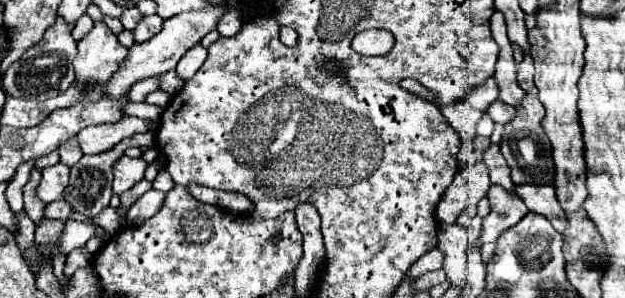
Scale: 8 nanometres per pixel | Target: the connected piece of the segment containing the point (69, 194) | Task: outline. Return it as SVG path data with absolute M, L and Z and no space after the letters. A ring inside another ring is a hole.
M154 133L135 134L135 136L119 142L117 146L113 146L113 148L107 150L107 152L93 154L93 156L83 156L83 158L71 168L71 182L69 182L69 188L67 188L67 192L65 192L65 202L69 202L79 214L85 214L85 216L97 216L99 212L103 212L103 210L105 210L105 204L109 204L109 198L111 198L111 194L113 194L113 190L111 190L113 164L123 156L125 148L140 148L142 146L148 148L155 146Z

